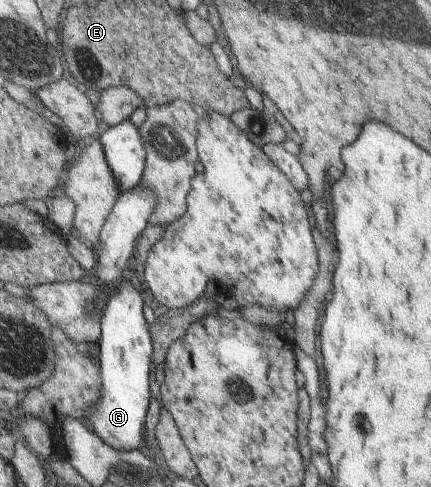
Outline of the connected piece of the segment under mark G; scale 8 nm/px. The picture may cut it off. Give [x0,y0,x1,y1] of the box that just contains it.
[86,279,154,451]

